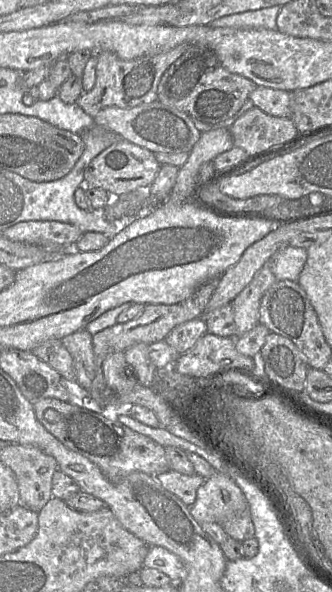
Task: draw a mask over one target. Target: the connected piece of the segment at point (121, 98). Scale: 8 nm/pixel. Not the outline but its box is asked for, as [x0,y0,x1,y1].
[77,44,191,117]

